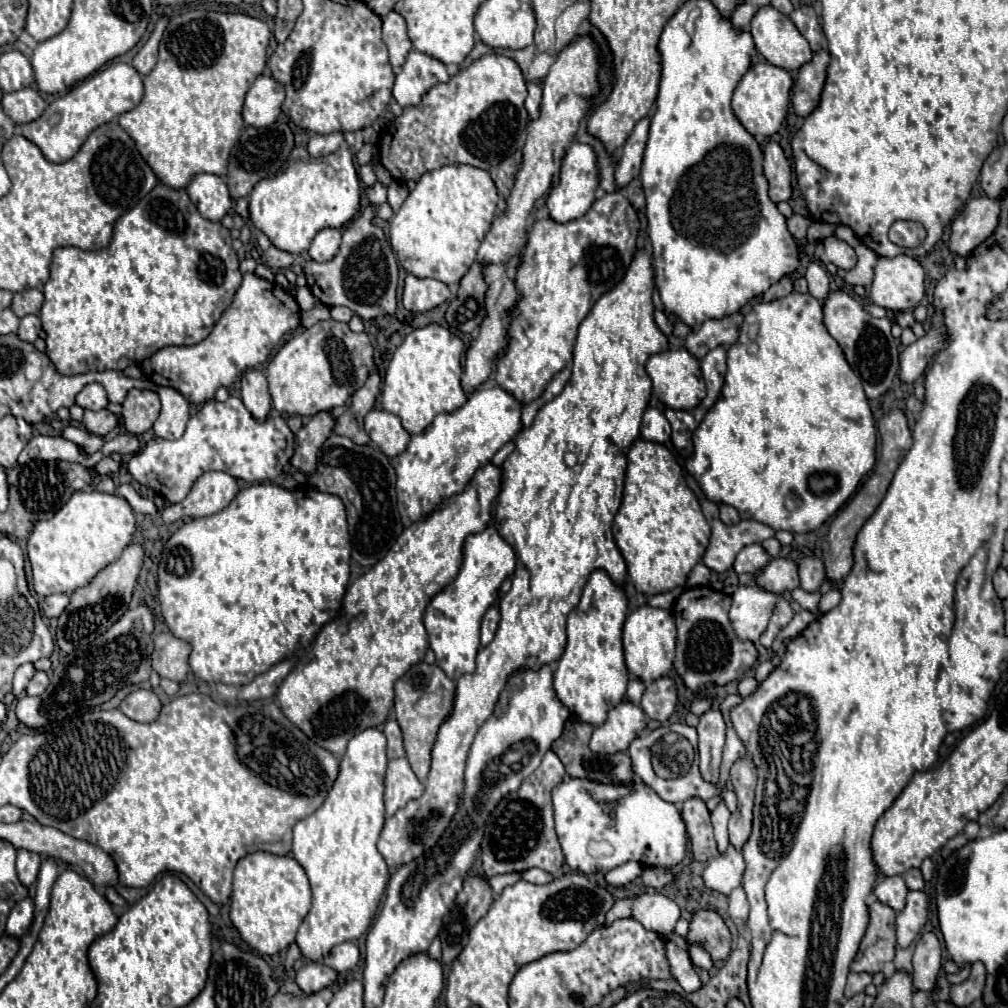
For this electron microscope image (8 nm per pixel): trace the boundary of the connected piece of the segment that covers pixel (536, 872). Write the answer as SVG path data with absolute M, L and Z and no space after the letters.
M531 868L531 870L525 870L525 872L521 874L521 878L527 880L527 882L533 882L533 884L547 884L547 882L553 882L557 876L545 872L545 870L541 870L541 868Z

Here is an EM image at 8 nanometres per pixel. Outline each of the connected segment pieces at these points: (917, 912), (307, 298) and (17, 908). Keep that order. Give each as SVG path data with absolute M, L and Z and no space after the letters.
M909 892L905 908L897 914L897 944L907 948L919 934L927 922L927 896L925 892Z
M297 288L296 300L301 310L309 310L317 304L317 300L311 298L311 290L307 290L307 288Z
M31 898L17 902L11 908L11 914L7 920L7 934L15 934L17 938L21 938L33 920L33 910L35 910L35 904Z

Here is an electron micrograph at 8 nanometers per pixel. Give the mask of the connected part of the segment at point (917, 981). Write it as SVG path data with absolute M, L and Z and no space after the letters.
M927 932L917 942L913 954L913 986L915 990L937 990L937 978L942 969L941 943L933 932Z

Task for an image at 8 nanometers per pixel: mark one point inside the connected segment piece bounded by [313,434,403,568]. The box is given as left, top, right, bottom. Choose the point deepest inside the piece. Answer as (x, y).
(362, 476)

